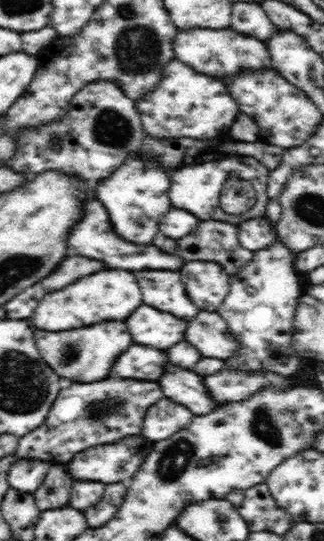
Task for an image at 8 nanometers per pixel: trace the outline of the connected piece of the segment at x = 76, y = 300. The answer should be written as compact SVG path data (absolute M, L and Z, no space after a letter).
M105 269L89 277L81 277L73 285L67 285L61 291L49 293L41 299L39 307L33 313L33 323L43 331L67 331L79 329L101 321L123 321L141 305L141 289L137 279L129 271Z

